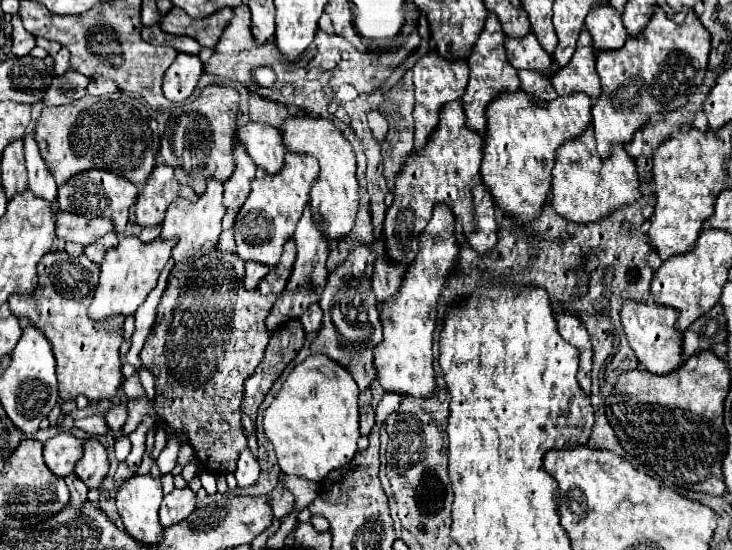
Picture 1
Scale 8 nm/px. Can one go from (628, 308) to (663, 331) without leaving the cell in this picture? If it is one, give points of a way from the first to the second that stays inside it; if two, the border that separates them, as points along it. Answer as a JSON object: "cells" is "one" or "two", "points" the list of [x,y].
{"cells":"one","points":[[640,333],[660,328]]}

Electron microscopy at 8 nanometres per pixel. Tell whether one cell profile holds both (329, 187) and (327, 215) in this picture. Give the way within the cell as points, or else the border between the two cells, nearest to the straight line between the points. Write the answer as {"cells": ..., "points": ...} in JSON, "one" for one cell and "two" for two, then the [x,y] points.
{"cells":"one","points":[[328,201]]}

